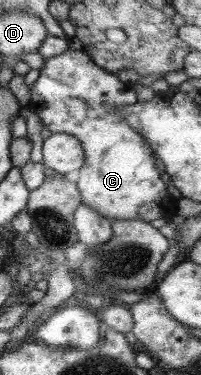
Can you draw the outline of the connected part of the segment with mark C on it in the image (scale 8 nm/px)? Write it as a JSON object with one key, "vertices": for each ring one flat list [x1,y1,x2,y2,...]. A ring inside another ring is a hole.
{"vertices":[[69,48,59,56,45,59,40,76,29,92,31,93,29,107,41,118,45,128,52,133,73,135,81,141,85,164,79,169,77,184,83,204,87,204,89,208,111,220,143,220,149,223,157,218,171,219,172,212,165,208,165,200,171,198,165,190,165,182,161,182,159,178,160,171,155,165,154,154,151,154,153,150,149,150,151,147,147,146,144,138,123,120,121,114,121,106,138,101,137,93,130,84,121,82,117,74,99,68,85,50]]}

